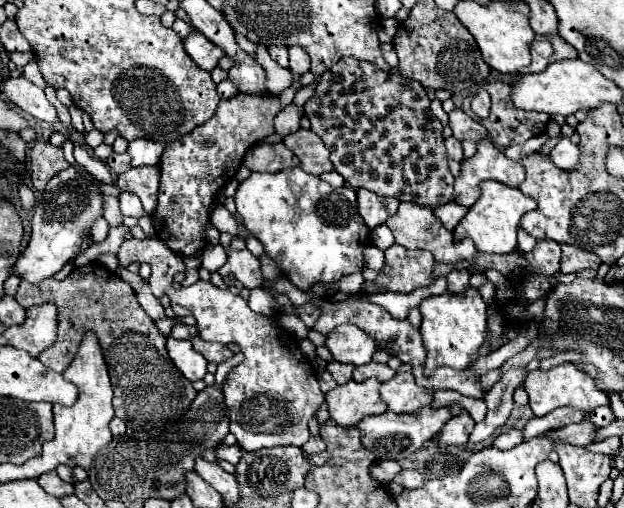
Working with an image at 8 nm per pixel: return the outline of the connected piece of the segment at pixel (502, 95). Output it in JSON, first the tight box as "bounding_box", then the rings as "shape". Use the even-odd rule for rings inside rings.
{"bounding_box":[483,82,549,150],"shape":[[[489,82],[483,88],[491,96],[491,114],[483,120],[483,126],[499,150],[505,150],[511,144],[523,144],[529,138],[545,132],[549,116],[517,110],[509,98],[511,84]]]}

